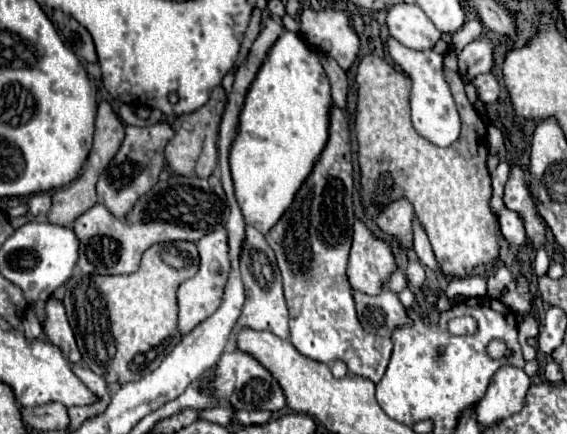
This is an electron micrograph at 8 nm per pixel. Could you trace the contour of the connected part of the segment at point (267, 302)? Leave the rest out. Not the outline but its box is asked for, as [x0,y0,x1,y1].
[236,226,290,338]

